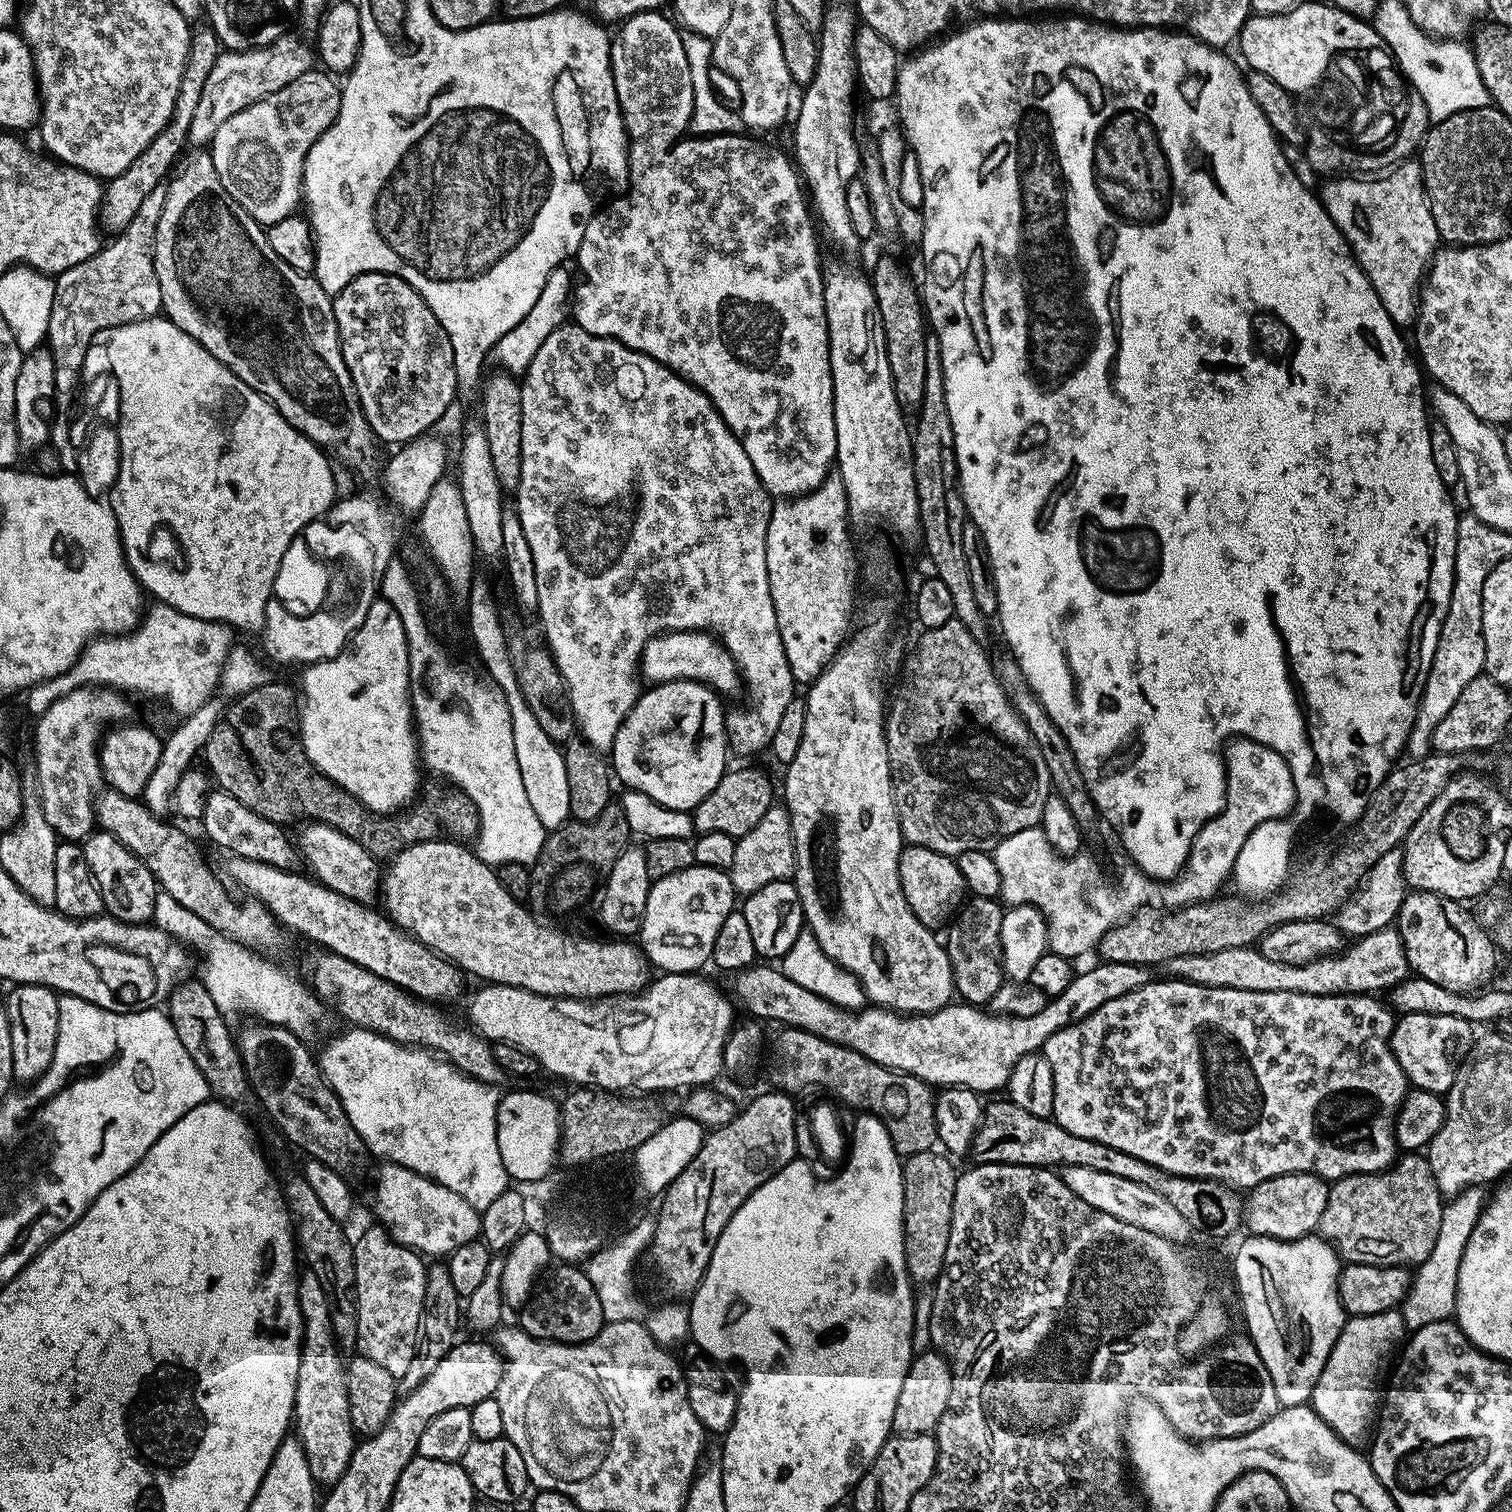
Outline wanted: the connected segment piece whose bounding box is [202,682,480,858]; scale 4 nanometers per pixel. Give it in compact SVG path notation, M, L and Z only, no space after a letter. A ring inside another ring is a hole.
M264 682L259 688L252 688L243 696L235 697L231 703L232 705L229 703L225 707L223 716L214 726L204 747L202 760L208 763L206 768L211 779L220 783L217 784L219 791L234 794L234 798L238 798L242 806L250 806L254 814L262 814L262 818L281 826L288 826L297 816L305 816L305 821L325 824L354 838L369 854L377 858L397 856L404 848L420 844L423 840L444 837L457 842L468 842L479 833L480 819L476 807L465 792L452 786L436 788L425 796L423 793L411 806L395 814L381 815L379 818L363 808L351 794L343 792L335 782L317 772L304 757L304 750L294 731L294 700L292 704L292 692L286 685Z

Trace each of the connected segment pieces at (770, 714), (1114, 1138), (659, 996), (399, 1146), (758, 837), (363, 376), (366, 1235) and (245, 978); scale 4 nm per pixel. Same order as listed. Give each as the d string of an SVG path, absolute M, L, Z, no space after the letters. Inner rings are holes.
M575 322L561 324L550 338L546 338L546 342L542 342L542 350L534 354L534 362L530 362L528 371L524 373L520 388L522 470L514 493L514 507L520 514L522 530L526 530L526 542L530 542L530 554L534 558L534 574L538 578L539 627L568 688L579 735L601 754L611 749L617 730L640 697L642 688L636 685L634 669L639 665L648 640L665 632L711 632L734 658L740 670L743 691L748 691L748 705L737 712L729 711L724 717L729 749L740 756L752 756L763 748L765 751L771 745L774 730L778 730L778 721L786 706L790 706L795 693L792 691L797 691L798 685L790 674L786 650L782 650L782 634L778 634L774 598L770 598L770 574L766 570L766 530L770 526L774 500L762 486L754 466L750 466L750 458L746 458L746 450L742 450L736 435L726 426L708 395L676 372L671 372L665 364L643 356L608 336L590 334Z
M1175 978L1163 979L1153 979L1130 994L1122 994L1122 998L1106 1002L1106 1006L1098 1006L1098 1010L1085 1020L1050 1034L1042 1054L1046 1062L1050 1062L1050 1070L1054 1074L1052 1116L1067 1132L1078 1138L1090 1138L1094 1142L1114 1146L1114 1150L1126 1150L1126 1154L1134 1154L1134 1158L1142 1158L1142 1162L1172 1176L1216 1180L1233 1190L1250 1190L1270 1178L1295 1172L1315 1172L1324 1180L1335 1182L1344 1176L1382 1172L1396 1163L1396 1115L1410 1091L1410 1083L1391 1050L1390 1038L1397 1017L1383 999L1372 994L1315 996L1293 992L1251 992L1207 988Z
M666 972L643 990L627 996L602 996L598 1000L575 1000L569 996L543 996L518 986L485 983L468 1000L468 1020L473 1032L489 1042L513 1044L530 1054L541 1069L569 1080L572 1086L595 1085L597 1089L619 1093L637 1088L637 1093L664 1092L667 1088L691 1090L708 1086L721 1074L723 1048L734 1027L734 1004L706 977L696 972ZM624 1012L636 1012L624 1024Z
M352 1026L347 1030L349 1032L334 1037L320 1054L318 1052L318 1063L324 1081L340 1099L350 1126L358 1130L369 1153L372 1151L381 1156L381 1161L406 1166L435 1180L454 1190L458 1198L466 1198L466 1202L478 1210L490 1206L498 1194L509 1191L510 1177L502 1166L496 1137L496 1108L501 1093L493 1085L464 1076L447 1060L437 1058L427 1050L399 1044L369 1028Z
M774 806L762 814L758 826L746 835L739 837L734 850L734 862L730 869L732 889L741 897L748 896L754 890L762 890L766 882L787 880L796 870L796 851L790 826L790 814L783 806Z
M367 272L350 281L341 292L335 293L332 309L334 310L334 318L336 319L338 334L340 335L342 358L350 370L350 378L356 387L356 393L360 399L360 405L364 411L366 422L376 434L377 439L383 443L386 441L405 444L411 440L419 439L420 436L425 435L432 428L435 429L439 425L440 419L446 414L446 410L453 407L458 393L456 391L456 371L454 370L452 343L446 334L446 330L442 330L436 315L430 310L430 306L426 306L426 302L402 278L391 276L385 272Z
M375 1227L368 1228L360 1237L355 1237L352 1245L356 1279L354 1299L358 1310L356 1348L359 1355L370 1358L370 1362L378 1362L378 1366L390 1370L390 1374L398 1378L406 1374L406 1369L410 1367L410 1358L414 1358L417 1349L418 1326L424 1309L424 1291L427 1282L426 1264L419 1252L413 1252L411 1248L404 1248L396 1243L383 1227Z
M157 891L152 920L155 927L162 929L171 939L179 940L193 953L196 951L204 959L202 983L206 986L206 990L210 990L210 998L214 998L214 1006L218 1006L218 1010L224 1013L225 1017L248 1016L244 1018L255 1018L266 1024L276 1024L280 1028L290 1030L295 1036L304 1038L307 1037L307 1032L323 1018L324 1012L326 1013L325 1005L320 1003L317 996L312 995L308 985L297 979L295 975L292 977L286 969L280 968L284 966L258 955L257 952L251 952L246 946L235 944L230 938L218 934L218 930L206 926L206 922L202 922L202 918L198 918L198 914L190 914L190 910L186 910L186 906L178 906L178 902L174 902L174 898L170 898L170 894Z

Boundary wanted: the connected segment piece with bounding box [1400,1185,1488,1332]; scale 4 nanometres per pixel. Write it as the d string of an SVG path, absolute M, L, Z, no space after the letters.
M1476 1185L1460 1192L1444 1206L1438 1239L1431 1254L1415 1269L1412 1285L1400 1306L1405 1327L1409 1331L1413 1332L1432 1322L1449 1319L1455 1313L1458 1267L1461 1266L1466 1242L1469 1241L1487 1201L1488 1196L1484 1192L1485 1189L1481 1185Z

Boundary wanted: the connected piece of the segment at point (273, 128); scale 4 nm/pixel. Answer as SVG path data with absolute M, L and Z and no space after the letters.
M324 70L302 74L290 86L282 86L282 90L226 118L212 139L212 165L222 186L261 226L282 222L301 203L306 154L338 118L341 85L331 79L335 80Z

